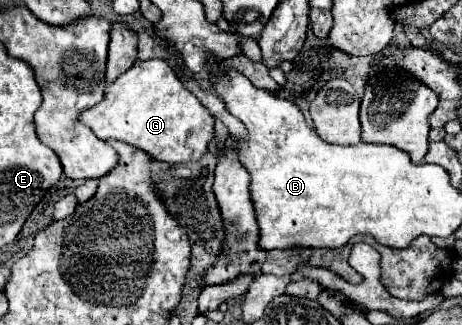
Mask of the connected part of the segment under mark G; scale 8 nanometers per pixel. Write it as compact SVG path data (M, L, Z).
M161 58L137 60L133 68L115 80L115 84L107 86L101 104L81 114L81 122L101 140L123 140L167 164L189 164L199 160L213 140L213 116L183 86L167 60Z

